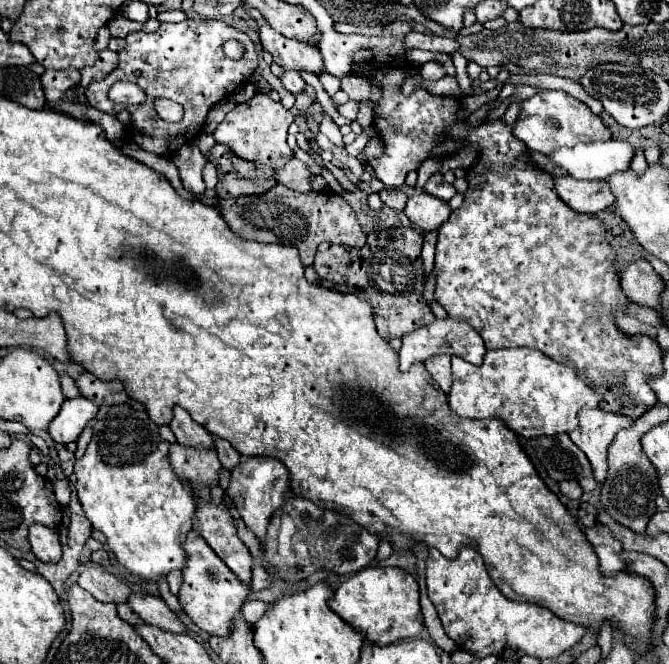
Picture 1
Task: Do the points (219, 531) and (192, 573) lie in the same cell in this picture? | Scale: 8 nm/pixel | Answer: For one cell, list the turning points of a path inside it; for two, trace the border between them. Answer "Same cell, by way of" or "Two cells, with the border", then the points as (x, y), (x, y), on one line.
Two cells, with the border (194, 529), (199, 531), (205, 542), (225, 562), (231, 569), (231, 572), (243, 584), (251, 588)

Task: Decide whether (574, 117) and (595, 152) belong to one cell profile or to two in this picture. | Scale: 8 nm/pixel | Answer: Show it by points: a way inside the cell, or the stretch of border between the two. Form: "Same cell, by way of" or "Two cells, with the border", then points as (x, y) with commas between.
Two cells, with the border (549, 157), (551, 154), (553, 154), (553, 152), (558, 151), (559, 148), (572, 148), (575, 147), (577, 144), (598, 141), (606, 142), (612, 139)

